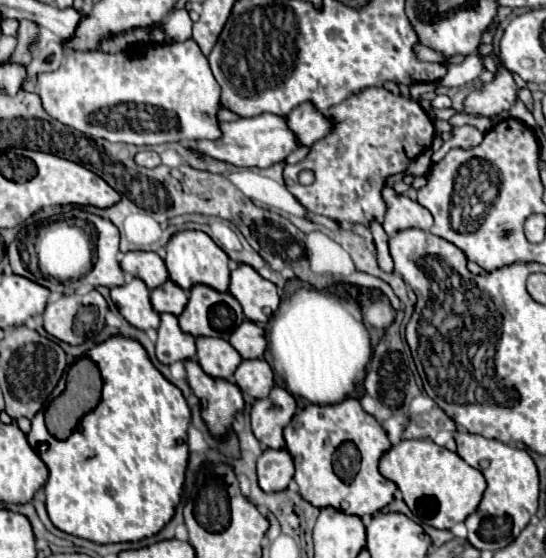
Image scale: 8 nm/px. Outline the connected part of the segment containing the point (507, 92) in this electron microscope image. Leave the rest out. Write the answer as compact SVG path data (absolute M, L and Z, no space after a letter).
M500 67L496 71L496 79L492 83L484 83L480 89L472 91L464 105L466 113L480 115L498 115L502 111L510 111L518 101L518 85L514 83L510 73L504 73Z

